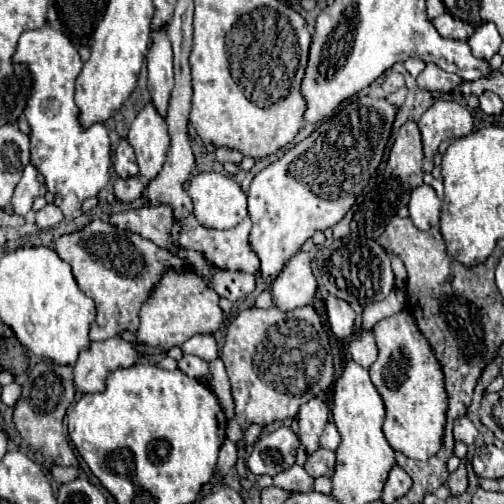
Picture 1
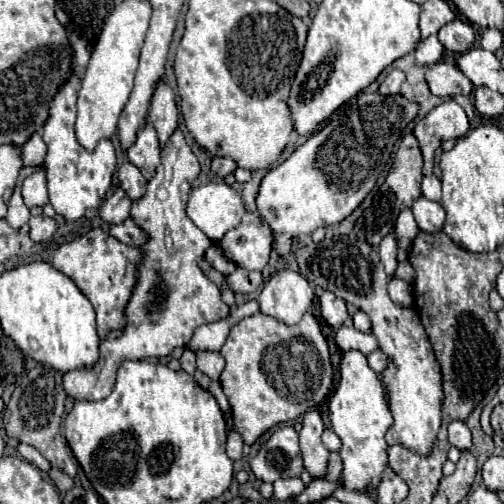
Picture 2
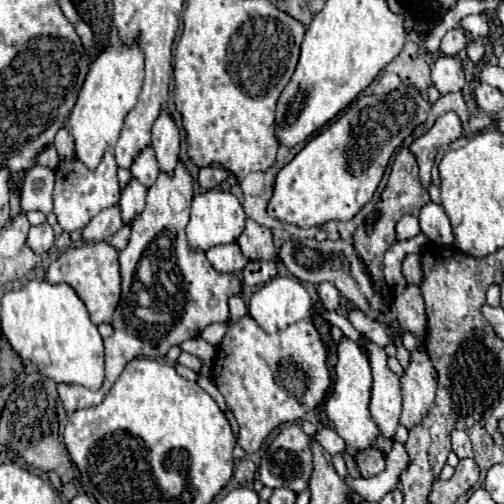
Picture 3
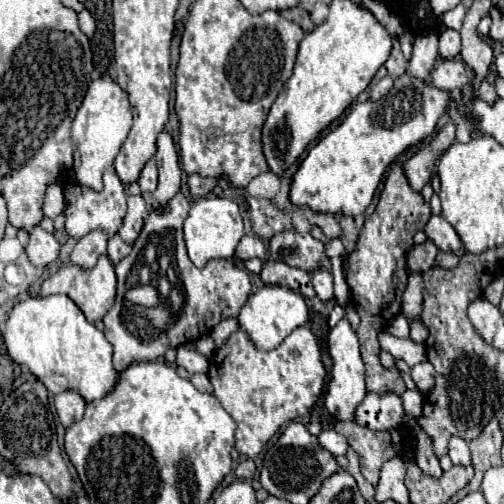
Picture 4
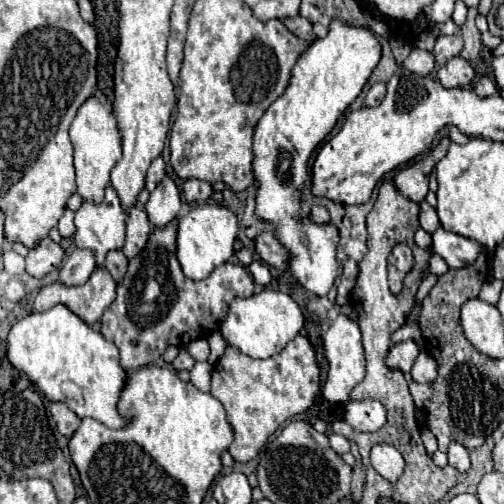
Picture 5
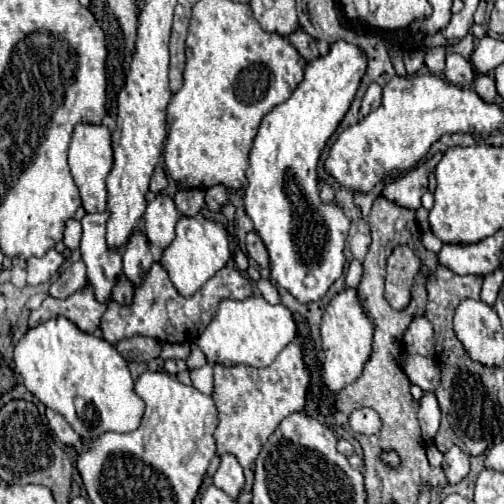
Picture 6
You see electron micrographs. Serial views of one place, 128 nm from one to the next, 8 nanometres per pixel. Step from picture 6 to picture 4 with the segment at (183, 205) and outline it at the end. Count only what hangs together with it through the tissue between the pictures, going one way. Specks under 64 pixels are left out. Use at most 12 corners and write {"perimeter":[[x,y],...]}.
{"perimeter":[[198,174],[188,176],[188,190],[194,196],[206,196],[216,186],[216,178]]}

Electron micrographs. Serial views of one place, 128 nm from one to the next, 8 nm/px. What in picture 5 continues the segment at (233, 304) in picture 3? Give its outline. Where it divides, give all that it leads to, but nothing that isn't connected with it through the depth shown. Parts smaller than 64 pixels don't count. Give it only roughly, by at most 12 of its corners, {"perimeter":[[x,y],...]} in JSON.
{"perimeter":[[218,332],[208,338],[210,356],[214,362],[224,354],[226,342]]}

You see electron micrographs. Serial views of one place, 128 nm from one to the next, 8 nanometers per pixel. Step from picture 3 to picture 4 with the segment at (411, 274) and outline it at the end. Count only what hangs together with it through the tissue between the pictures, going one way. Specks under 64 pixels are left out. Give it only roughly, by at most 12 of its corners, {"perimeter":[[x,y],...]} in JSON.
{"perimeter":[[429,239],[408,254],[408,272],[430,270],[438,248]]}

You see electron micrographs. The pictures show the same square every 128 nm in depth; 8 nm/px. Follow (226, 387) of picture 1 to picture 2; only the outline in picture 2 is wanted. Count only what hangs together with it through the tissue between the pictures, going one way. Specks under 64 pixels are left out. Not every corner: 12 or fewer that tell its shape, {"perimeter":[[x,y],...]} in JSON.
{"perimeter":[[198,350],[198,370],[218,380],[224,358],[218,352]]}

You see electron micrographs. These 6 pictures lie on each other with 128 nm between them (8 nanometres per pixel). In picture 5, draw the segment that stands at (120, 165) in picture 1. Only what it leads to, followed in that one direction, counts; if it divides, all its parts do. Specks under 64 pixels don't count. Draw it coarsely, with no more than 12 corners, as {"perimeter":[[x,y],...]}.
{"perimeter":[[140,206],[128,212],[126,244],[128,260],[144,250],[152,224]]}

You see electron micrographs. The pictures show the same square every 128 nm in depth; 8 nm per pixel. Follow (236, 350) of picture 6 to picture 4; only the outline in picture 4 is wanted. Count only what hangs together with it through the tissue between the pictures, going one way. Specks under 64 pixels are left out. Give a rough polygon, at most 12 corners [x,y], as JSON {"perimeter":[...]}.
{"perimeter":[[282,286],[250,294],[236,316],[258,350],[308,322],[304,298]]}

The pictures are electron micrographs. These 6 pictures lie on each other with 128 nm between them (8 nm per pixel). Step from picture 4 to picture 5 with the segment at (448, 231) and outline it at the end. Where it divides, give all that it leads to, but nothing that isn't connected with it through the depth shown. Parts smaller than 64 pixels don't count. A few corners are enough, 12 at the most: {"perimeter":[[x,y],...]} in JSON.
{"perimeter":[[438,228],[434,254],[454,270],[474,264],[484,246]]}

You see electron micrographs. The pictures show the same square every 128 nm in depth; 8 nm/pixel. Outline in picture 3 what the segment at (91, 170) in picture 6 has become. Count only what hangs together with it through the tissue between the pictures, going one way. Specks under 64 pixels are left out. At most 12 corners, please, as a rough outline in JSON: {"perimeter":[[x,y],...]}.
{"perimeter":[[116,42],[92,62],[68,118],[88,170],[136,106],[144,56]]}

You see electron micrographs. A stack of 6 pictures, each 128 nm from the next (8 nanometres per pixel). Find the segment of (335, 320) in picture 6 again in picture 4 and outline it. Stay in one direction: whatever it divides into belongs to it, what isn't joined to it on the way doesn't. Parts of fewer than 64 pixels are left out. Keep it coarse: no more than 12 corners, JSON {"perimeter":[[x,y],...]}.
{"perimeter":[[350,322],[328,334],[332,380],[324,406],[352,420],[366,396],[364,362]]}

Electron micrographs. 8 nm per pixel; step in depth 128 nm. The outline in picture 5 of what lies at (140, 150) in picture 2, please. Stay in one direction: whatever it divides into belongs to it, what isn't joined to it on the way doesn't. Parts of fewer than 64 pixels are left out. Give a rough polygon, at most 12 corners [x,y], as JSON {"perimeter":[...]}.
{"perimeter":[[156,158],[146,176],[146,190],[152,192],[166,176],[166,164]]}

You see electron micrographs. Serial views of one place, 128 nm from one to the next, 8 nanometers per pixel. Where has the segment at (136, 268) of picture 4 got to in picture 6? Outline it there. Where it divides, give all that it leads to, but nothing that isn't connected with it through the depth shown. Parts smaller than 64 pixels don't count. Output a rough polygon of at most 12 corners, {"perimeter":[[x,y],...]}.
{"perimeter":[[154,264],[130,306],[108,304],[104,340],[194,342],[220,300],[252,286],[224,266],[194,296]]}

